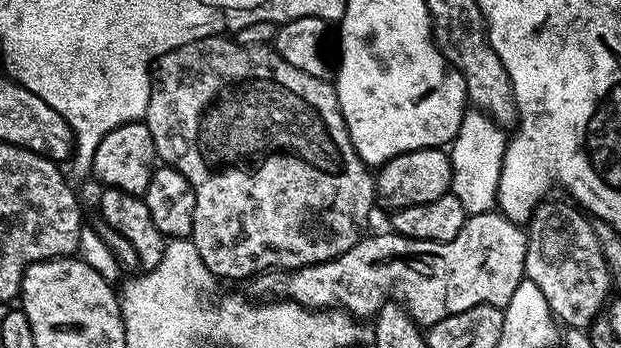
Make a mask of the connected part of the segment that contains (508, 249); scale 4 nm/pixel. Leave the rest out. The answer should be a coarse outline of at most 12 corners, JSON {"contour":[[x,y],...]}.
{"contour":[[500,212],[446,242],[371,234],[261,286],[372,319],[393,299],[428,328],[503,308],[526,231]]}

